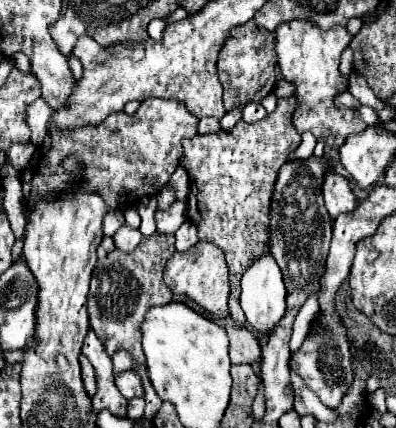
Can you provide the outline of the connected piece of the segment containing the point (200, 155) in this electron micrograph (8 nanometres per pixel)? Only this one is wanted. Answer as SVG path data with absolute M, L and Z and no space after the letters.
M280 98L278 108L260 122L238 122L232 130L220 130L218 134L204 134L192 140L184 140L182 166L190 176L190 194L186 200L188 220L198 228L198 238L214 242L226 256L230 270L230 316L238 326L246 326L238 294L240 278L246 266L258 258L258 254L270 252L270 194L274 194L274 182L278 170L290 154L300 146L302 138L294 130L292 116L298 108L298 100Z

